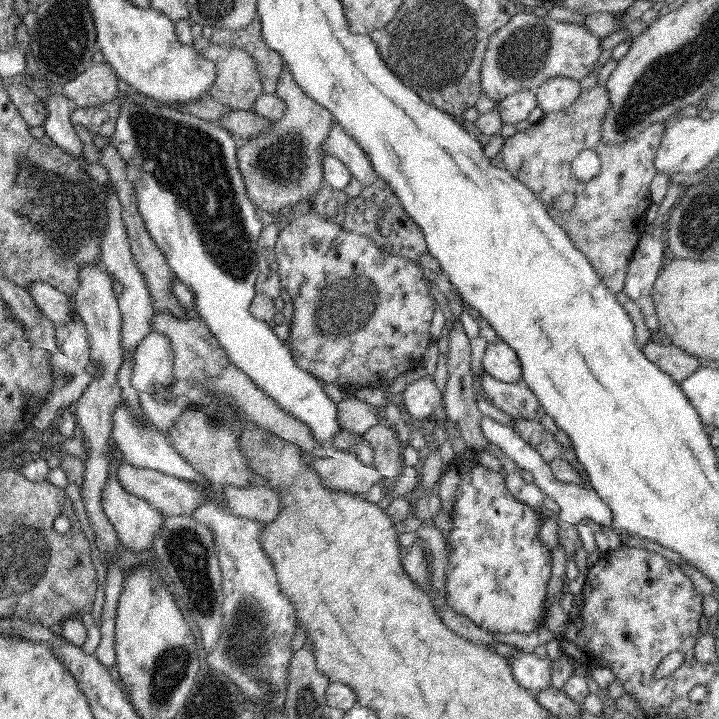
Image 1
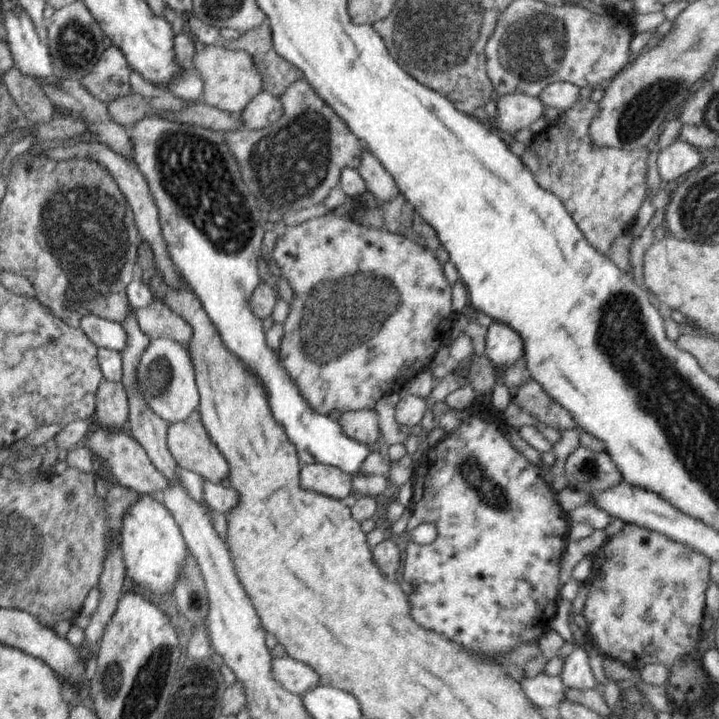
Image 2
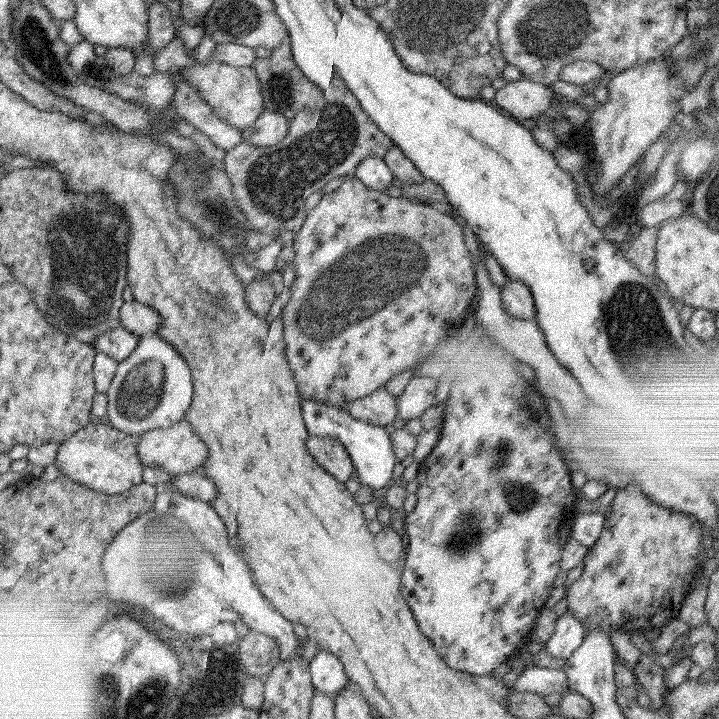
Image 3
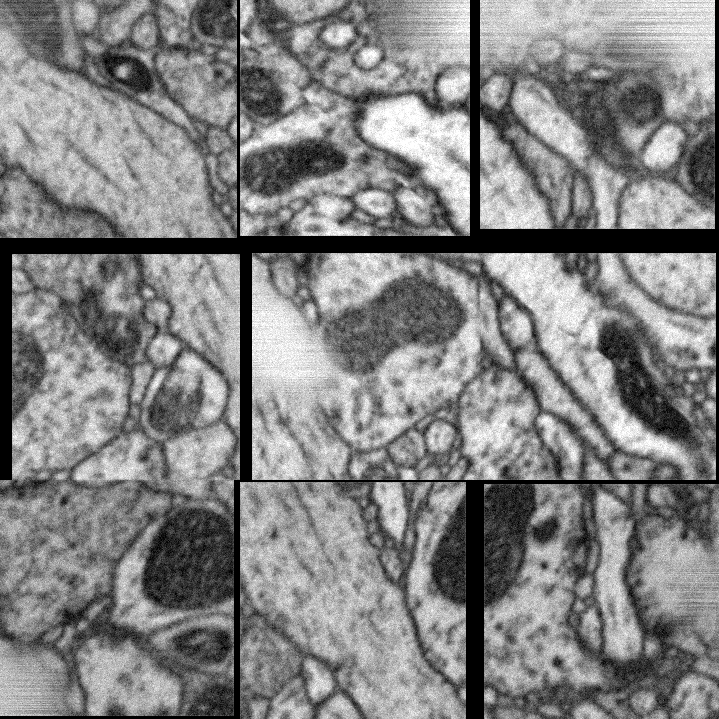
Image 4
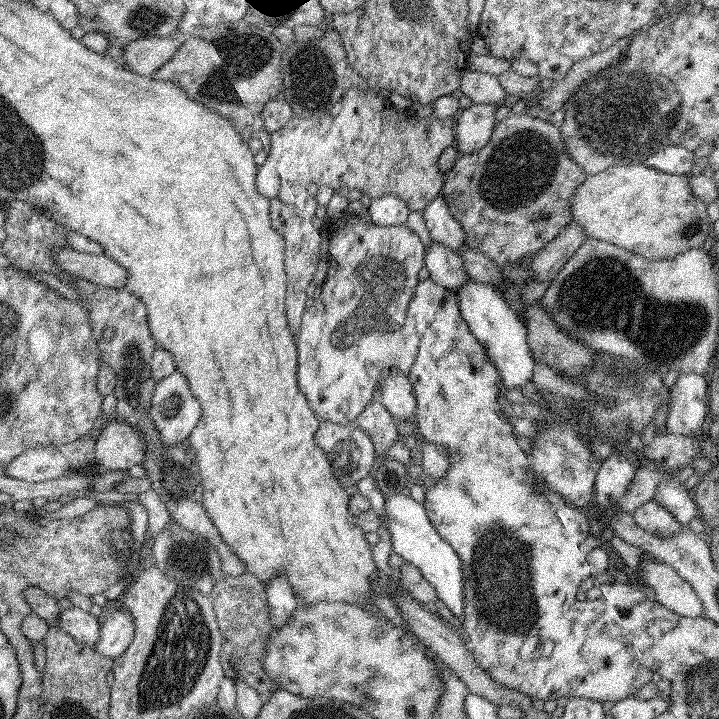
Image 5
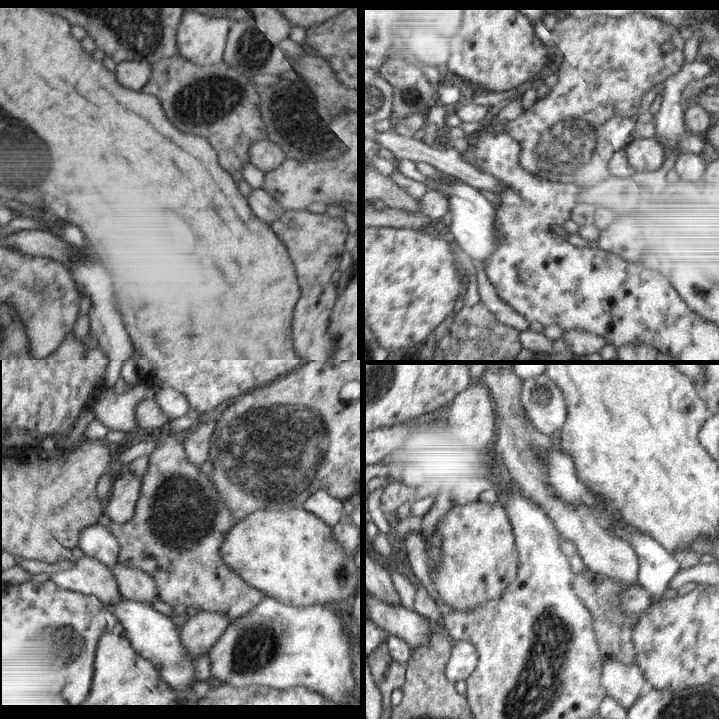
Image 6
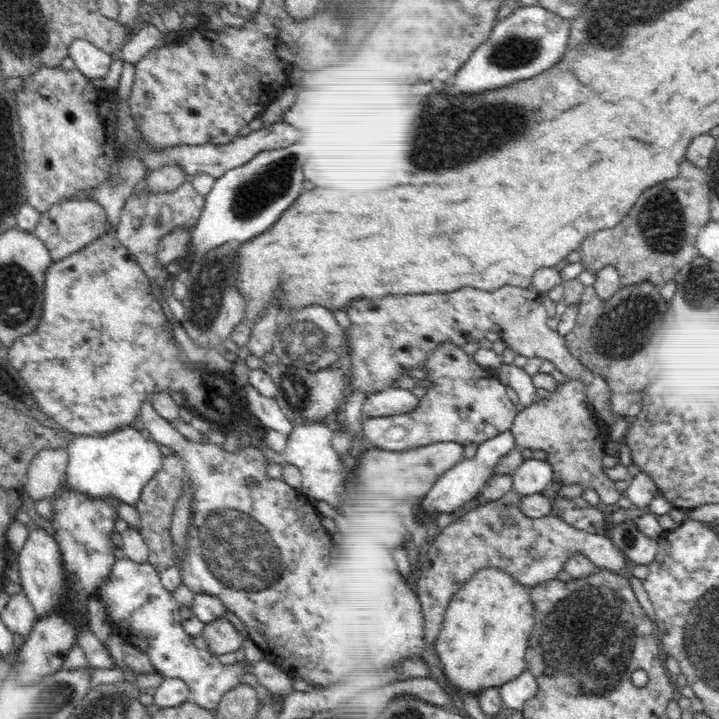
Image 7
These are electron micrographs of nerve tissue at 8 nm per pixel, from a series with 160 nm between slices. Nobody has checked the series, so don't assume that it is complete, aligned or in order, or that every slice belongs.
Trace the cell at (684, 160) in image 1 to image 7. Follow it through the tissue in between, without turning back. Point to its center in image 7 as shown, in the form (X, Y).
(514, 694)

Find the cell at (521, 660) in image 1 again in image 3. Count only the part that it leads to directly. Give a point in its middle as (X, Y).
(538, 680)

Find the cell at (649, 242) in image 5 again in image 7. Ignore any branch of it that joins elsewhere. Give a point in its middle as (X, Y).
(482, 638)

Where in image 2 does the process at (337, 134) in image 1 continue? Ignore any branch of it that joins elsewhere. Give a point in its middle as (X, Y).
(382, 186)

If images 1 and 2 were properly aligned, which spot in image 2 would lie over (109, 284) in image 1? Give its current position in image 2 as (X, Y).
(130, 301)

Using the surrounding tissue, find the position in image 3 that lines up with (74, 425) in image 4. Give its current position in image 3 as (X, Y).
(44, 407)

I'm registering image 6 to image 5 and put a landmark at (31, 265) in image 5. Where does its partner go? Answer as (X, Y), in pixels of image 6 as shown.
(26, 264)

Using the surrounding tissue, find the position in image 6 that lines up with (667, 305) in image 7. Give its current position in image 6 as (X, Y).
(284, 87)

